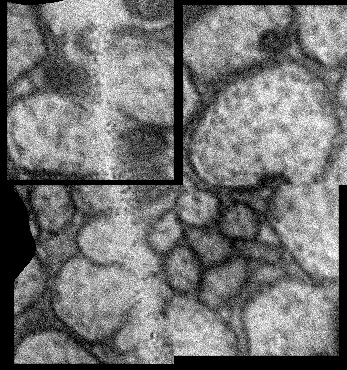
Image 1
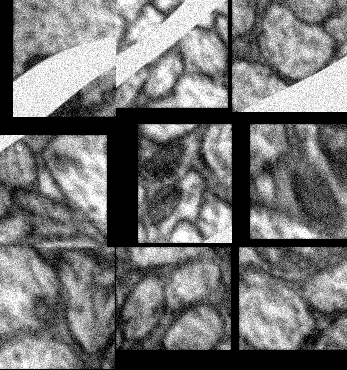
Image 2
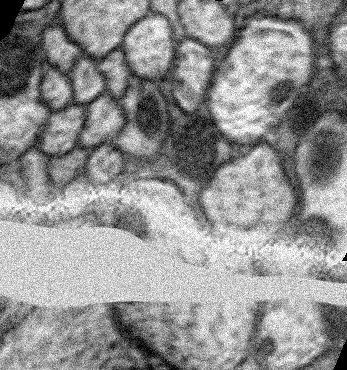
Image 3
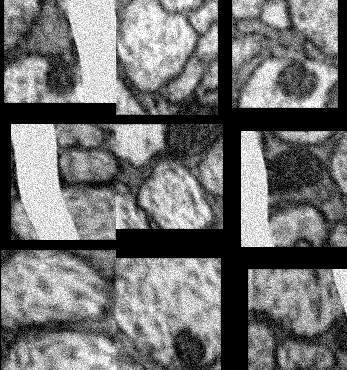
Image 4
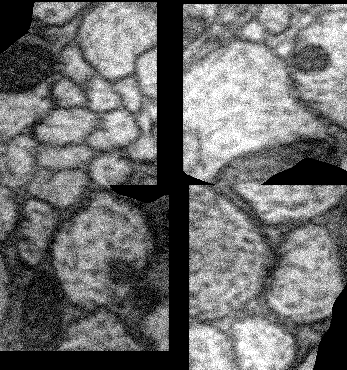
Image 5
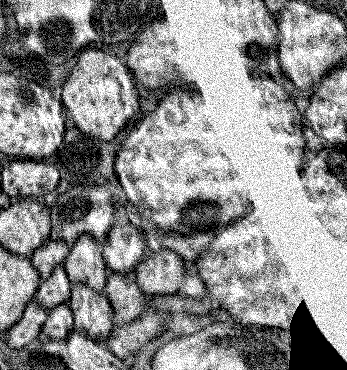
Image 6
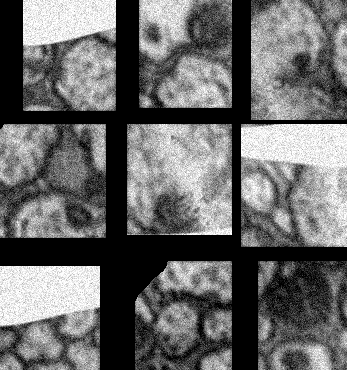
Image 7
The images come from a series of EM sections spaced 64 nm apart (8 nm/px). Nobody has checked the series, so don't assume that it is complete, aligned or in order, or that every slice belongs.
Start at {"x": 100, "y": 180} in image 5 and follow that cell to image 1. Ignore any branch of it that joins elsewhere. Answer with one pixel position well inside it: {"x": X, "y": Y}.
{"x": 197, "y": 209}

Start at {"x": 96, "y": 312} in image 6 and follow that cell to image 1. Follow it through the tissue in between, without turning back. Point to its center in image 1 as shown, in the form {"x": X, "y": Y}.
{"x": 174, "y": 266}

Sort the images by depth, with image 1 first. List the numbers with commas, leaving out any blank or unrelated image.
1, 2, 6, 3, 7, 5, 4

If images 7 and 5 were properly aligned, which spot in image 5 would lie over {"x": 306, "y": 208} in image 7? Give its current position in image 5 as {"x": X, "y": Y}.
{"x": 255, "y": 57}

